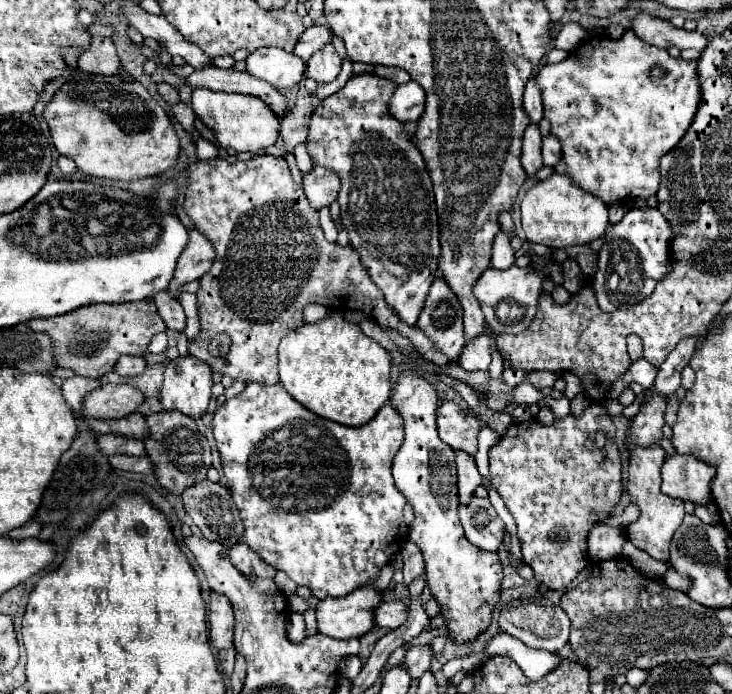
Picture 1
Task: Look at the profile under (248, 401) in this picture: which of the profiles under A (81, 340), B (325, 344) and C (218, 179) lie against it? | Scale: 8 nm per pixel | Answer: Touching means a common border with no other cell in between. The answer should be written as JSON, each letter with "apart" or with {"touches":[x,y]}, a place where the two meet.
{"A":"apart","B":{"touches":[323,416]},"C":{"touches":[263,384]}}

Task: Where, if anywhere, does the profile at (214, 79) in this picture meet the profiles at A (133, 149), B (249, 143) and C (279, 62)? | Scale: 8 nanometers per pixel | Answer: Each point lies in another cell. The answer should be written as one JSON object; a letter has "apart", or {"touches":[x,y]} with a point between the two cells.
{"A":"apart","B":{"touches":[239,93]},"C":{"touches":[262,80]}}

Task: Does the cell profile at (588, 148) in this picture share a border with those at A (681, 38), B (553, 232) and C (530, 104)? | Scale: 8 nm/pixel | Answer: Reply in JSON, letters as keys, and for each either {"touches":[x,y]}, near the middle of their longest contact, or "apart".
{"A":{"touches":[645,41]},"B":{"touches":[581,187]},"C":{"touches":[540,95]}}

